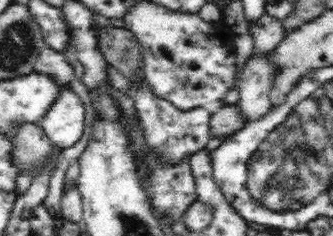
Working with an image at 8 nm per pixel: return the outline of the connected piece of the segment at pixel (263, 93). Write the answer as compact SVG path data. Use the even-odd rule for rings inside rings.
M253 55L246 62L240 79L235 109L244 125L260 119L273 105L269 100L271 67L265 63L264 55Z

